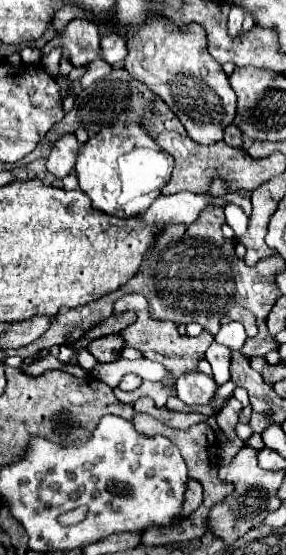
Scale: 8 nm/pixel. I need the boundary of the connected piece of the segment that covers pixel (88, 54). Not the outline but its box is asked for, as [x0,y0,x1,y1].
[41,18,101,66]

